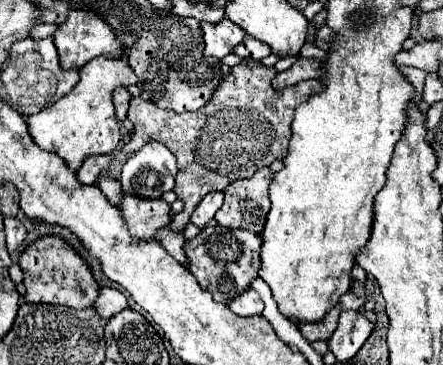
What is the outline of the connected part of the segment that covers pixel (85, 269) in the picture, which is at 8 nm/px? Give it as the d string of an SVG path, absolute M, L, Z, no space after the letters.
M46 235L30 243L18 259L18 265L24 271L24 301L26 303L52 303L52 305L66 305L74 309L90 307L98 297L98 283L92 275L90 265L86 259L72 249L68 241L58 235Z

